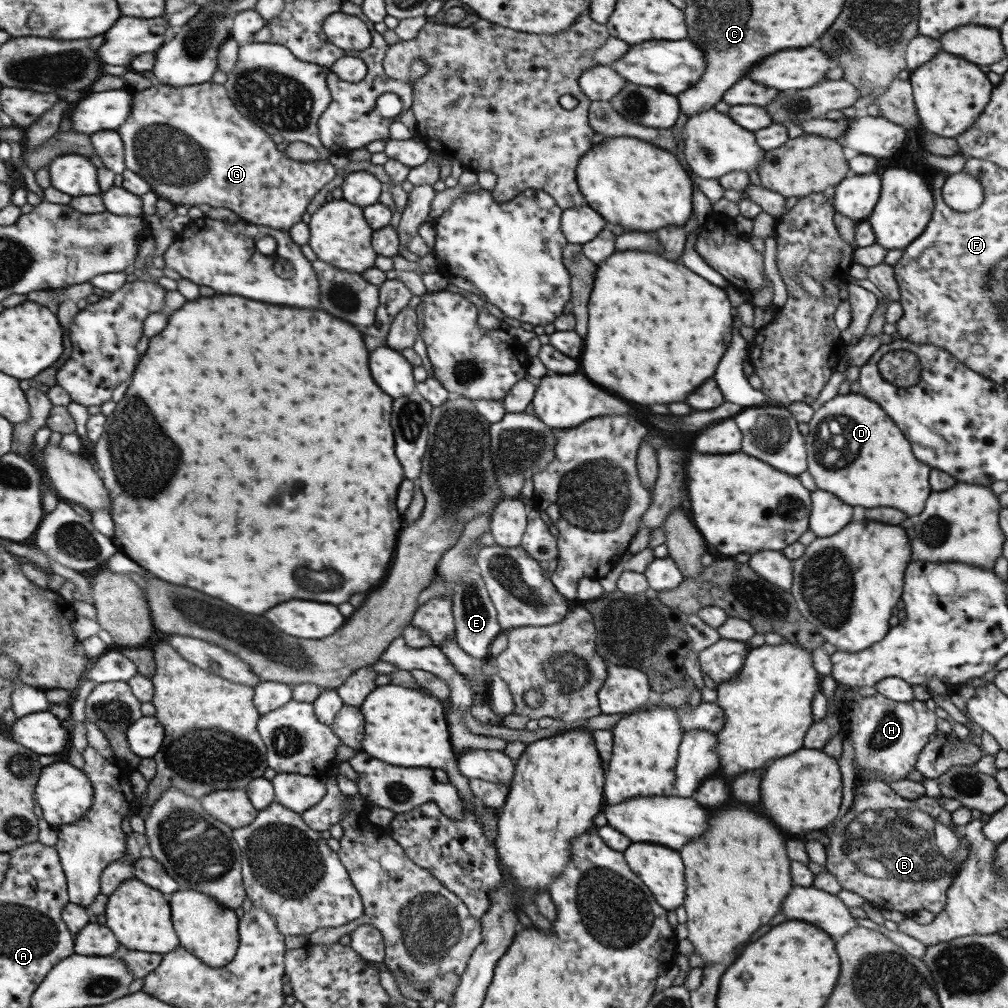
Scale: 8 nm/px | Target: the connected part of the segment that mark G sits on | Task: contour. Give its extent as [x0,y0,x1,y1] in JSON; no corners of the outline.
[117,80,336,231]

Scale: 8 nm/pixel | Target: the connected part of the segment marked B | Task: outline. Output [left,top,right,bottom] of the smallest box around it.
[825,780,969,915]

